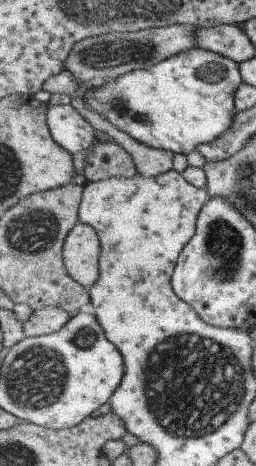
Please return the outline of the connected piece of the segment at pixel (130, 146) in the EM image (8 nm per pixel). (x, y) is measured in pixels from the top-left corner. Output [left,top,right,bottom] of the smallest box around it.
[72,93,174,178]

